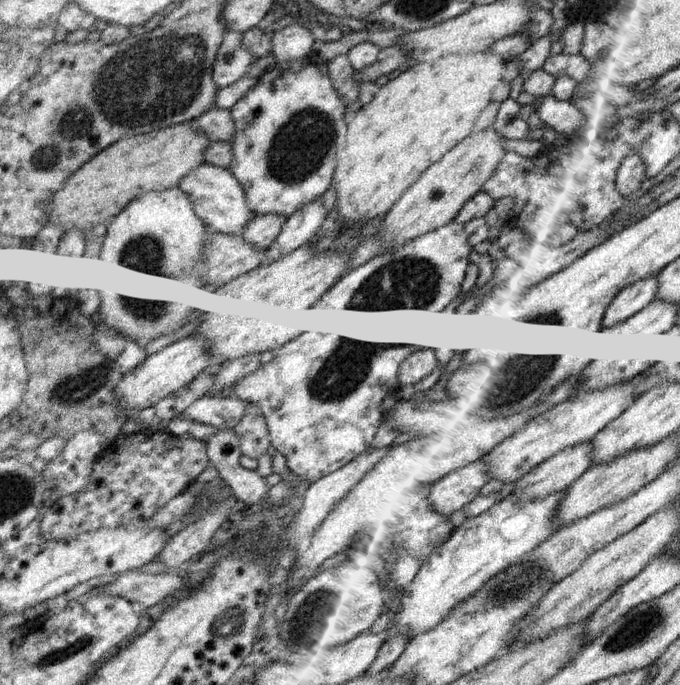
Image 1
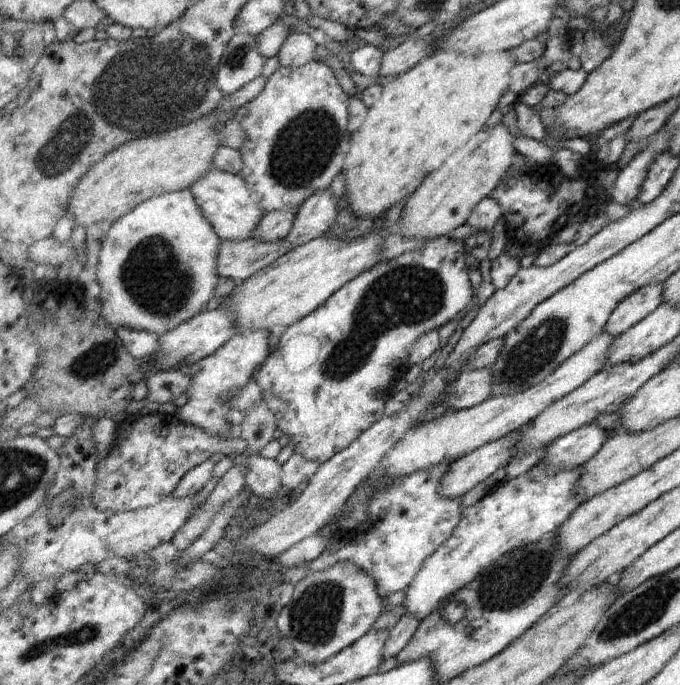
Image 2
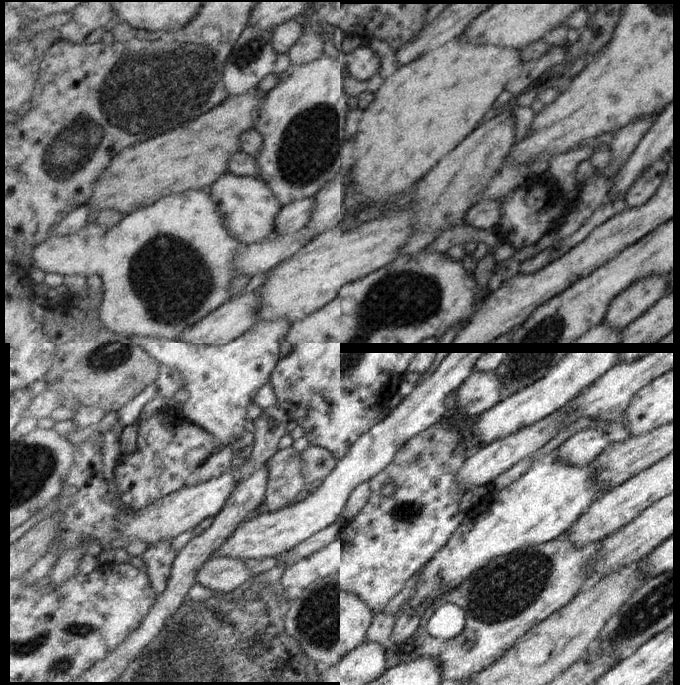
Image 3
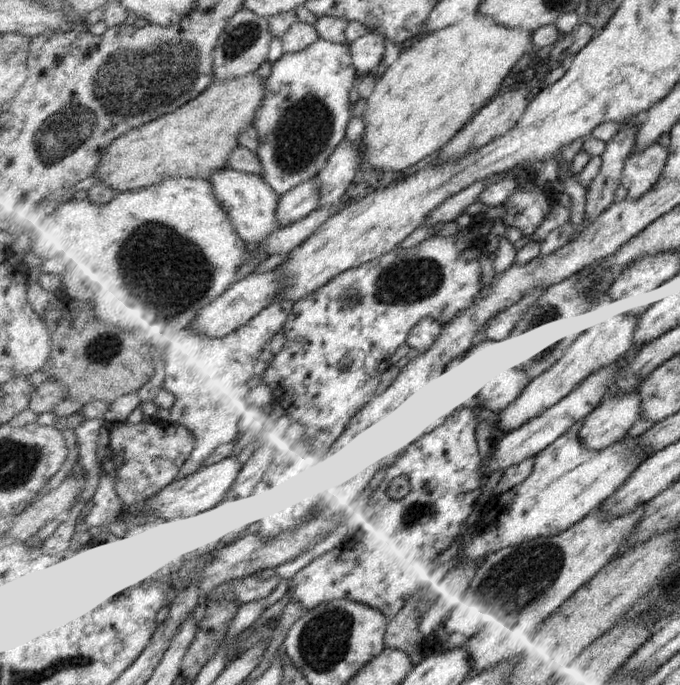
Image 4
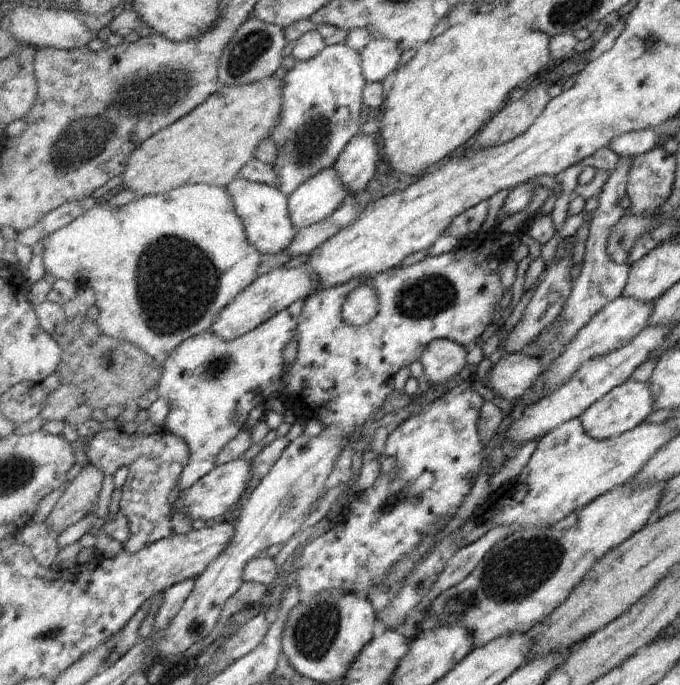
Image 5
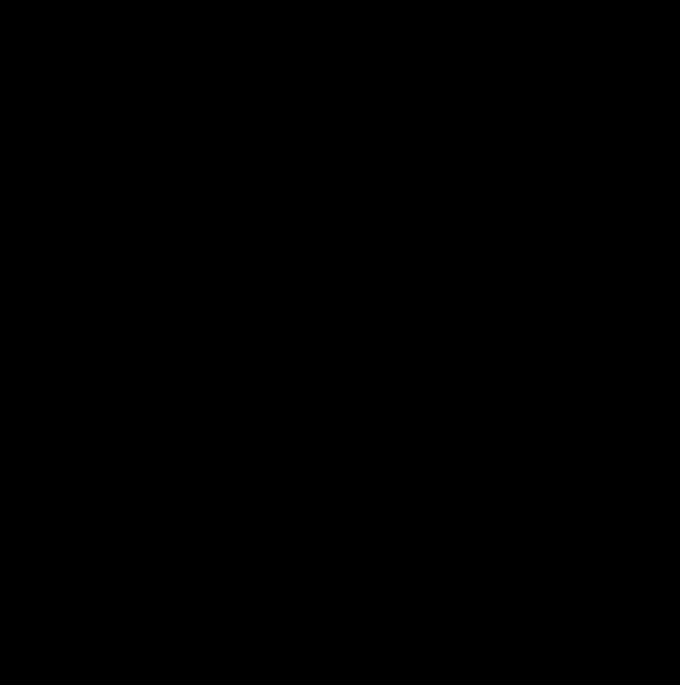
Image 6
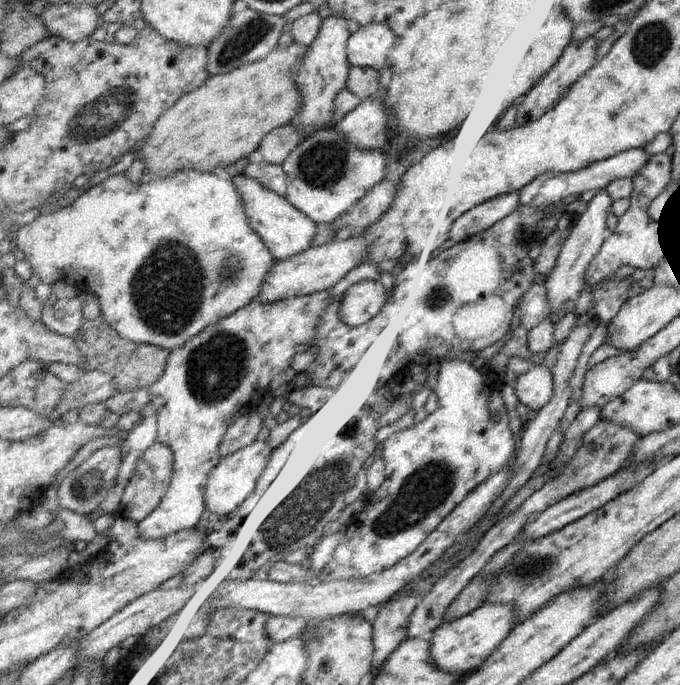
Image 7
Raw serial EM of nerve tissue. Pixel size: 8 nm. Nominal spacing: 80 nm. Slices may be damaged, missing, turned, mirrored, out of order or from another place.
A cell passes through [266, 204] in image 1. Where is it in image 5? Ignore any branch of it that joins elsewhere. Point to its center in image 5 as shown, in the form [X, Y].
[322, 98]

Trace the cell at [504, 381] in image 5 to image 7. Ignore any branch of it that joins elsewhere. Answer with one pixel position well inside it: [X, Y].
[536, 388]

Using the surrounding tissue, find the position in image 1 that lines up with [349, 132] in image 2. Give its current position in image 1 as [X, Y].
[347, 125]

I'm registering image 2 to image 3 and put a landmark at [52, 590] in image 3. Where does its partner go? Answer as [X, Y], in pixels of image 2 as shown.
[43, 594]

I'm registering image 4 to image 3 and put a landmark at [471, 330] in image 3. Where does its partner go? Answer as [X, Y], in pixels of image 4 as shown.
[468, 310]

